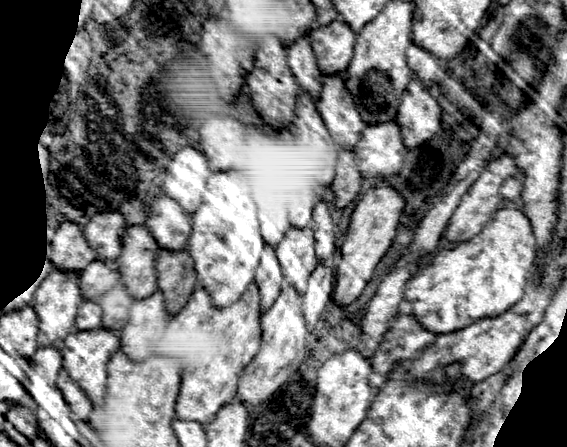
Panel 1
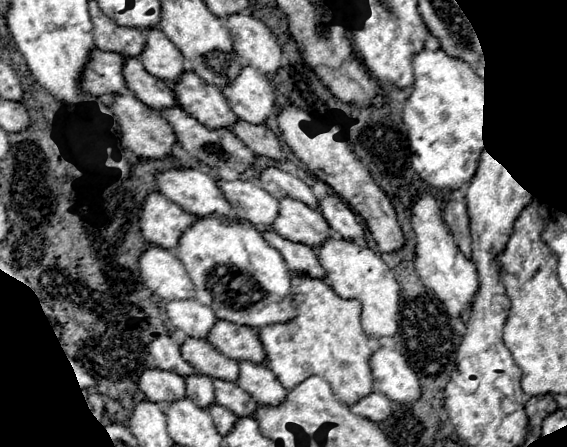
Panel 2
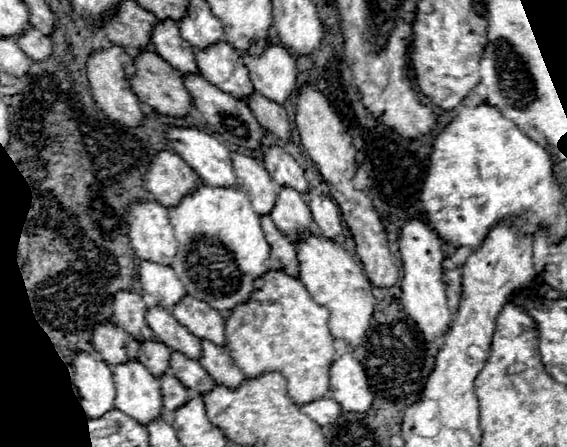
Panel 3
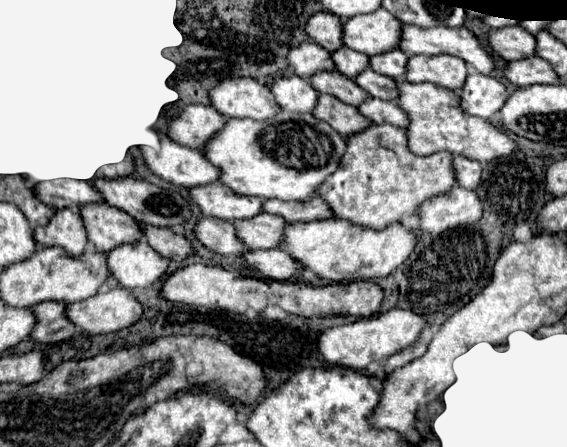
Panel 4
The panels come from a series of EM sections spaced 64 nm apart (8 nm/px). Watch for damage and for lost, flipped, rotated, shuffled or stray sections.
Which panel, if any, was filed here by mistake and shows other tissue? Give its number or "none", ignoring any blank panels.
none

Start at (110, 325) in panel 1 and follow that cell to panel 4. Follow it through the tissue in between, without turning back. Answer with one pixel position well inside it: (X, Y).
(376, 85)

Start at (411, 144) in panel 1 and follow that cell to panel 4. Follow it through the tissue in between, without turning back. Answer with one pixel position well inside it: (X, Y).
(116, 310)

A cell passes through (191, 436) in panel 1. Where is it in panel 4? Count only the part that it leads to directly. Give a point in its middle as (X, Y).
(468, 173)

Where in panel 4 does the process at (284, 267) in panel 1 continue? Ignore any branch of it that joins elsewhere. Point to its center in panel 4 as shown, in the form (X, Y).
(265, 232)

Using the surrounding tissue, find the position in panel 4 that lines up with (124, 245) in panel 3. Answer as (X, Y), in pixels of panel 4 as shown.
(257, 77)

